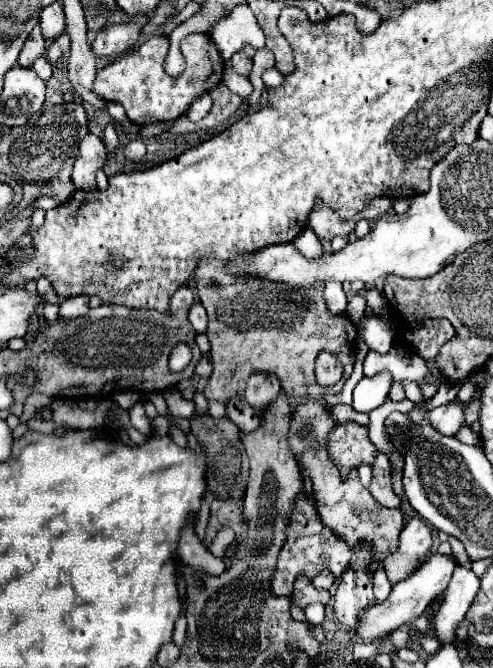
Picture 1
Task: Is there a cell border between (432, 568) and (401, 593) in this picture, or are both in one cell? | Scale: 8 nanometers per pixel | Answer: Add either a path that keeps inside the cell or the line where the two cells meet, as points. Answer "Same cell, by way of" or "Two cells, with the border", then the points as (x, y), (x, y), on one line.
Same cell, by way of (418, 584)

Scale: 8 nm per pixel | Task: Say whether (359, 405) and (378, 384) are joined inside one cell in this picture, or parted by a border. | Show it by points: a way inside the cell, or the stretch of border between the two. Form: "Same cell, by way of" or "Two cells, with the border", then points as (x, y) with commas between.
Same cell, by way of (369, 395)

